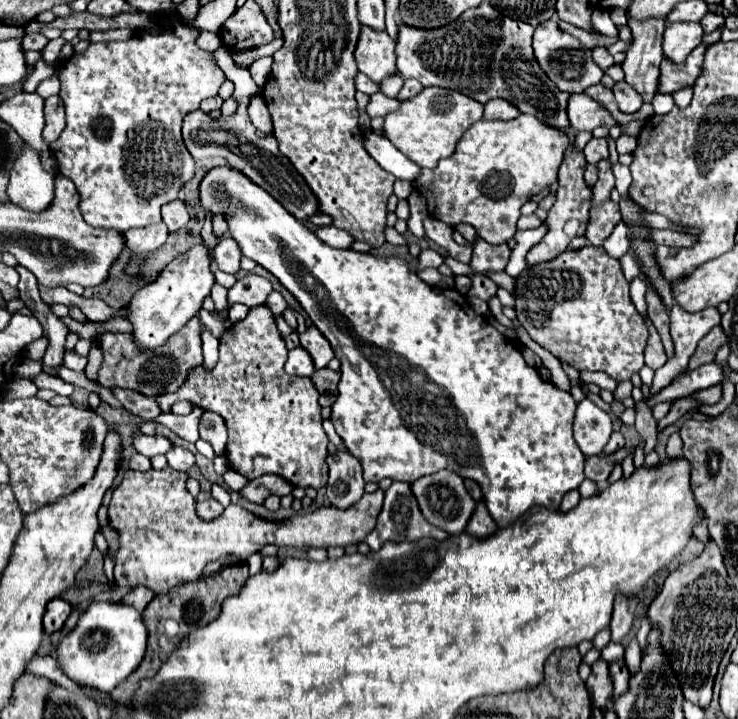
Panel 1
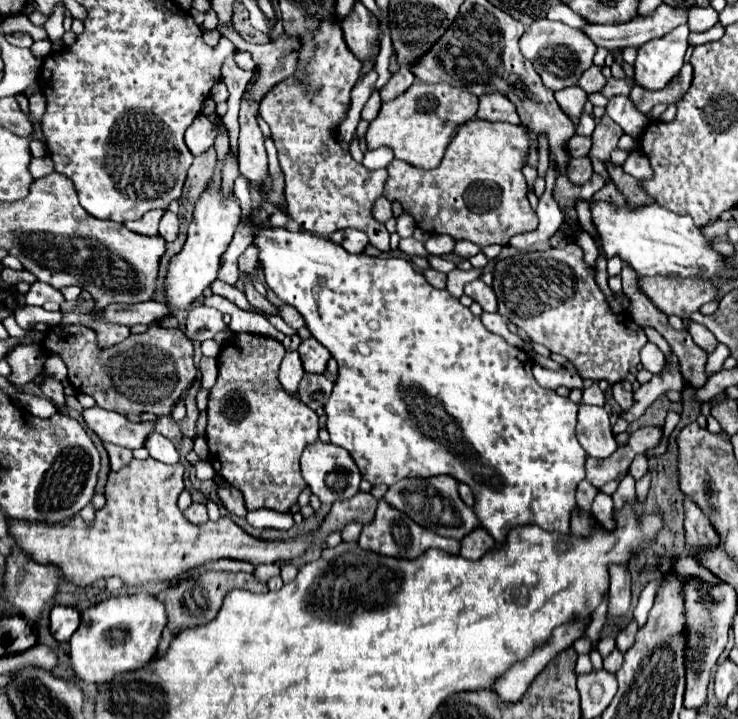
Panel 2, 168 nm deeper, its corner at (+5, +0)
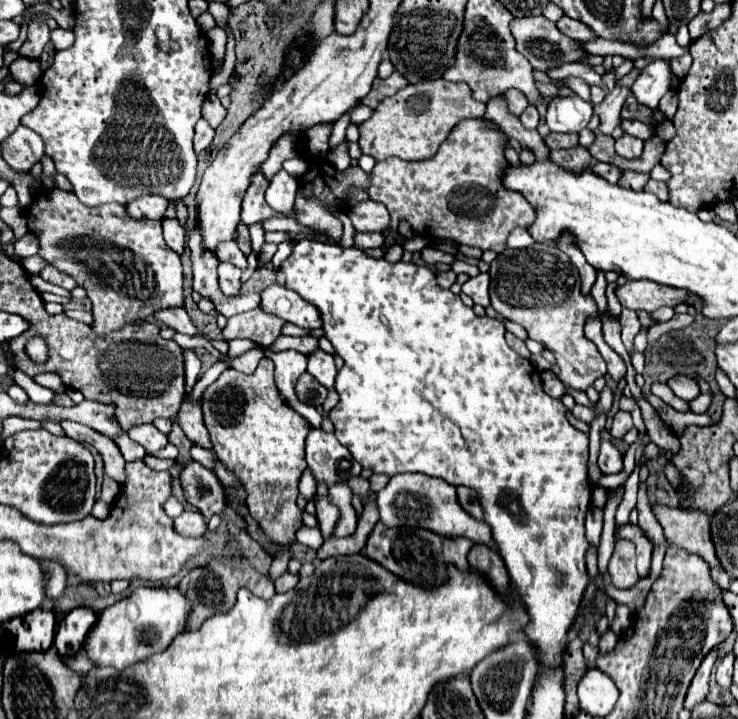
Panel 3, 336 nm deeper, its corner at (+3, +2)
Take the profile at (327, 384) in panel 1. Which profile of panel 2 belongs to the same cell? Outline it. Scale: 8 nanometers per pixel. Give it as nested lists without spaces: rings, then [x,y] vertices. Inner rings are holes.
[[[305,374],[299,384],[299,400],[309,408],[319,410],[327,404],[331,396],[331,388],[333,388],[333,382],[325,374],[323,376]]]

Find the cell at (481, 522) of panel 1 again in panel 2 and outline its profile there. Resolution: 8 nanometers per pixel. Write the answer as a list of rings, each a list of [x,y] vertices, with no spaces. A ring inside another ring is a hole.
[[[477,528],[471,532],[471,536],[465,536],[461,540],[461,556],[467,560],[479,560],[489,552],[489,548],[493,550],[495,546],[497,542],[491,538],[491,534],[485,528]]]

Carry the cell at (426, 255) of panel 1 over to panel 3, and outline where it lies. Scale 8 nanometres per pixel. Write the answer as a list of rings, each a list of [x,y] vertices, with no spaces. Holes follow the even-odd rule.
[[[455,260],[455,262],[451,264],[451,270],[453,270],[455,274],[466,273],[470,277],[474,277],[480,274],[477,266],[469,265],[462,260]],[[471,270],[473,270],[473,272],[471,272]]]

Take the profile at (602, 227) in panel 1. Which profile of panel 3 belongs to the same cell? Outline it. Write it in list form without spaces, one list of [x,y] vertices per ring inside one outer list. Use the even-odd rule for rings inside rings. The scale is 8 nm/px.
[[[627,170],[627,172],[621,174],[621,178],[619,178],[617,184],[619,184],[619,186],[625,186],[627,190],[637,190],[637,192],[641,192],[643,186],[647,184],[647,180],[649,180],[649,174],[637,174],[637,172]]]

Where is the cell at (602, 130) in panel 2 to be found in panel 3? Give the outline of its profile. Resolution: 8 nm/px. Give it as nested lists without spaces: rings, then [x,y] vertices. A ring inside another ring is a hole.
[[[613,88],[607,98],[595,106],[595,114],[601,118],[601,124],[599,124],[599,132],[601,134],[607,134],[611,136],[615,128],[619,128],[621,124],[621,108],[623,108],[623,102],[627,98],[631,90],[629,88]]]

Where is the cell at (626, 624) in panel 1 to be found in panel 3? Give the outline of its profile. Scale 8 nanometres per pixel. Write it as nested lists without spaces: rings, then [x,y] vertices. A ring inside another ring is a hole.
[[[617,540],[615,552],[609,562],[609,576],[615,588],[631,588],[637,584],[639,574],[635,570],[635,546],[627,540]]]

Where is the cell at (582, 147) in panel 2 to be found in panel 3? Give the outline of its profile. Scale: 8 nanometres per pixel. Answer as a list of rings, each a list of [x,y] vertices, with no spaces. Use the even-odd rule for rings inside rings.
[[[549,134],[549,138],[545,140],[545,144],[549,148],[571,148],[571,146],[579,146],[579,134]]]

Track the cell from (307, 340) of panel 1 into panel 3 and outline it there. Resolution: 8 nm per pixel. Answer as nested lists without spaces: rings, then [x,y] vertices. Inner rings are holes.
[[[317,348],[315,352],[311,352],[307,356],[309,360],[309,366],[307,366],[307,372],[319,380],[325,388],[333,388],[333,382],[335,382],[335,374],[337,374],[337,368],[335,368],[335,362],[333,362],[333,356],[323,352],[321,348]]]

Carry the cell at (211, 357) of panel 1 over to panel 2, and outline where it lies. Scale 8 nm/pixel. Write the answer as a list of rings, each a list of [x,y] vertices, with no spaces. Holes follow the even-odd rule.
[[[99,406],[83,410],[83,424],[95,432],[103,442],[111,442],[117,446],[125,446],[129,450],[141,448],[147,432],[153,430],[153,424],[141,422],[135,424],[117,412],[103,410]]]

